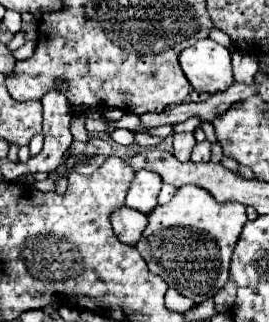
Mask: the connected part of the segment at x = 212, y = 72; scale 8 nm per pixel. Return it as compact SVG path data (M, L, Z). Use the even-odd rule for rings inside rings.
M211 37L197 39L179 55L179 65L195 91L217 93L233 83L229 51Z

